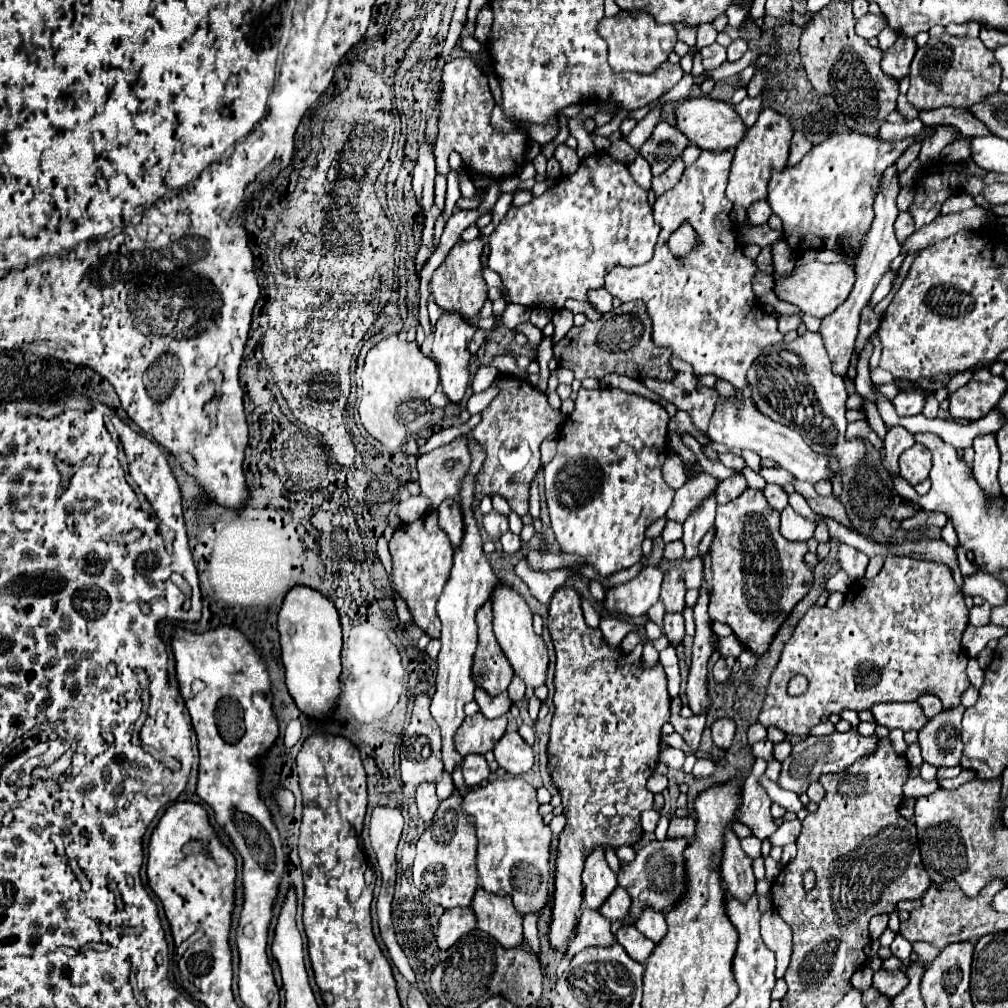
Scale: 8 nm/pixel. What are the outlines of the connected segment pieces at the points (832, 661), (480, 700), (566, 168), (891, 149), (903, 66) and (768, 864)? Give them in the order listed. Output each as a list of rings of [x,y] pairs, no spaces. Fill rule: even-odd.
[[[887,556],[875,578],[861,578],[849,586],[845,604],[837,612],[813,604],[799,620],[767,684],[759,722],[805,738],[823,716],[841,714],[847,708],[861,712],[867,708],[871,710],[881,702],[913,702],[927,692],[937,694],[945,708],[957,706],[961,694],[969,686],[965,674],[969,658],[961,648],[961,634],[967,626],[967,618],[969,610],[947,564],[921,562],[907,556]],[[795,674],[803,674],[809,680],[809,688],[801,696],[787,694],[787,682]]]
[[[479,688],[479,690],[475,690],[475,702],[479,704],[481,712],[487,718],[499,718],[499,716],[507,714],[509,708],[511,708],[511,700],[509,700],[507,692],[499,694],[499,696],[487,696],[487,692],[483,692]]]
[[[559,144],[557,146],[557,150],[555,150],[555,158],[559,160],[559,164],[561,164],[561,172],[565,174],[565,176],[569,176],[571,172],[575,172],[575,168],[579,168],[579,156],[577,156],[577,152],[573,150],[573,148],[569,148],[569,146],[565,146],[565,144]]]
[[[857,132],[835,134],[819,146],[813,146],[797,166],[771,172],[767,202],[783,220],[783,236],[789,248],[793,252],[811,248],[851,248],[851,252],[857,254],[861,250],[861,240],[873,222],[873,202],[883,172],[895,164],[913,140],[923,140],[925,134],[927,132],[921,132],[893,144]]]
[[[899,36],[895,46],[889,48],[885,54],[883,54],[883,72],[887,72],[889,76],[895,76],[897,80],[901,80],[903,76],[909,74],[909,64],[913,60],[917,52],[917,44],[913,38],[907,38],[907,36]]]
[[[771,857],[764,858],[764,865],[765,865],[765,878],[769,880],[768,882],[773,883],[775,878],[780,874],[781,869],[779,868],[779,864]]]

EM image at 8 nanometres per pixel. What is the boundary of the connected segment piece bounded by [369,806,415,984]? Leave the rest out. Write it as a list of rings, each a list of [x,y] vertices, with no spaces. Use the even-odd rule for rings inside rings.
[[[375,806],[375,808],[373,808],[371,820],[369,820],[369,840],[371,840],[371,846],[373,846],[375,854],[377,854],[379,870],[381,870],[381,892],[379,892],[379,898],[377,898],[379,934],[381,934],[383,944],[387,946],[387,952],[389,952],[393,964],[397,966],[397,970],[409,980],[409,984],[415,984],[413,968],[411,968],[409,960],[405,958],[401,946],[397,944],[395,930],[393,930],[393,922],[391,922],[391,900],[393,900],[393,890],[395,890],[395,848],[397,848],[401,830],[403,830],[403,816],[401,816],[401,810],[399,810],[399,808],[387,808],[387,806]]]

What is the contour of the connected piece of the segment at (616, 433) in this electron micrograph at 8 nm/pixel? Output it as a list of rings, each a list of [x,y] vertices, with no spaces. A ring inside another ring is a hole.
[[[581,388],[575,410],[565,418],[559,434],[555,458],[543,466],[545,498],[551,514],[551,528],[565,554],[575,554],[591,564],[601,578],[629,568],[643,558],[641,544],[649,524],[671,506],[675,490],[663,480],[661,468],[667,458],[667,420],[665,406],[633,392],[617,388]]]

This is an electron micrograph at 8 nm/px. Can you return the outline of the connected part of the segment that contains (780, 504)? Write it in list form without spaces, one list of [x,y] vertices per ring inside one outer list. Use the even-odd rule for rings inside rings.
[[[767,484],[765,486],[765,498],[769,500],[769,504],[775,510],[783,510],[785,508],[785,502],[789,502],[789,494],[779,484]]]

